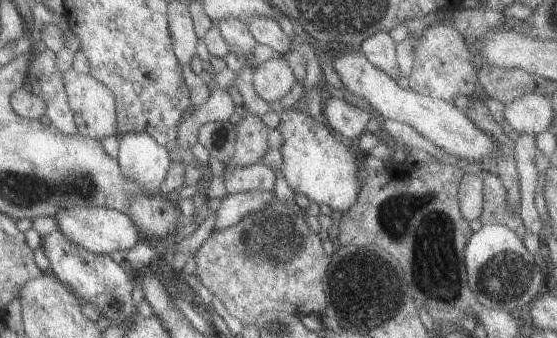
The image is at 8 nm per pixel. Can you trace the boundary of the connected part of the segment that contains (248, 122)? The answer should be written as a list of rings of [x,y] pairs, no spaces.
[[[244,115],[242,121],[236,123],[234,139],[232,139],[232,153],[226,157],[226,161],[220,161],[222,171],[226,169],[238,169],[246,165],[260,163],[260,157],[270,147],[266,145],[270,129],[266,129],[260,121],[260,117]]]

